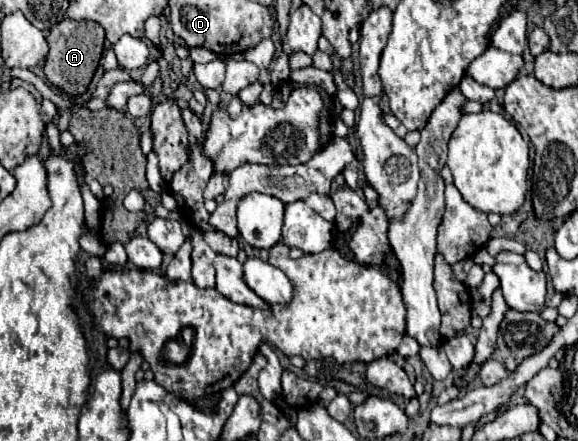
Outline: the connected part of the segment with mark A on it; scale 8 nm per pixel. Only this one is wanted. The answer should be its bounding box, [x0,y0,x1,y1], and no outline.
[44,18,104,98]

